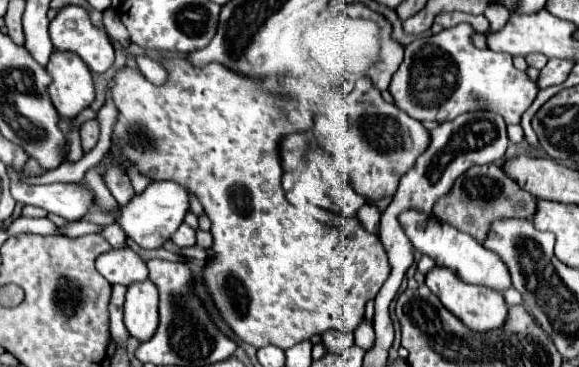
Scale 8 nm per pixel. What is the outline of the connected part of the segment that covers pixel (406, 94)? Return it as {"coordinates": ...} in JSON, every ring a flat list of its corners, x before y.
{"coordinates":[[458,24,454,28,442,30,436,36,416,38,404,50,404,62,400,64,390,84,390,94,394,96,396,106,416,120,444,122,444,120,454,120,458,114,486,108,486,110,502,114,506,124,520,124,522,114,528,110,528,106,534,102,538,94,536,82,530,80,524,70,504,70,504,66,480,66,480,50,472,46,472,40,470,40,472,34,474,34,472,26]]}

